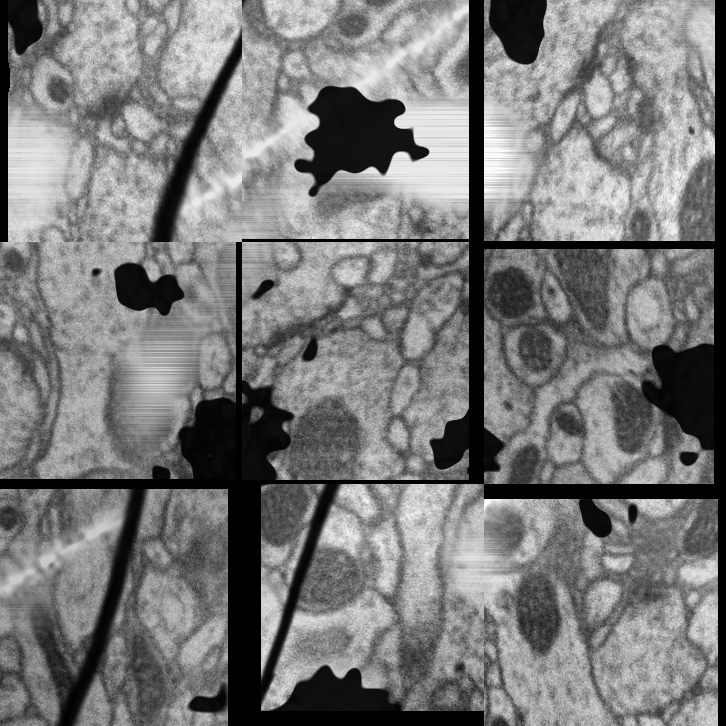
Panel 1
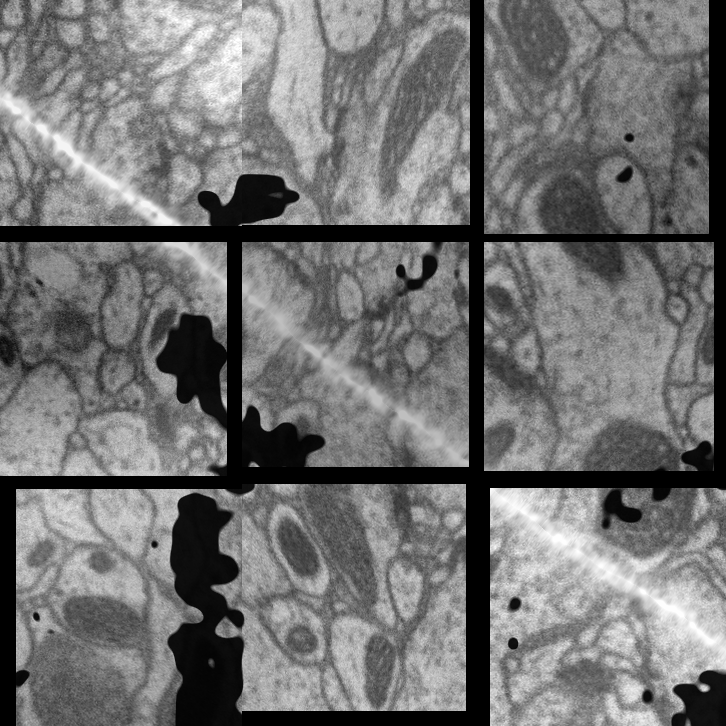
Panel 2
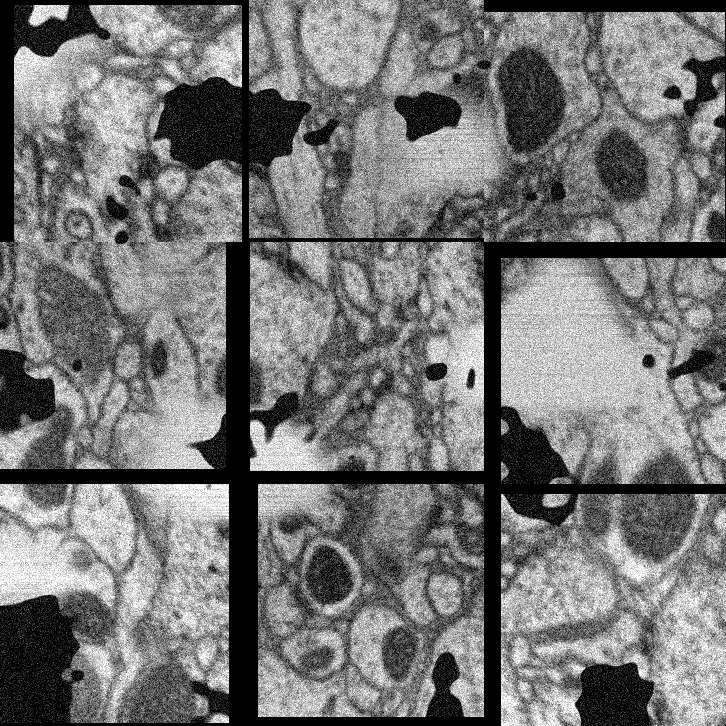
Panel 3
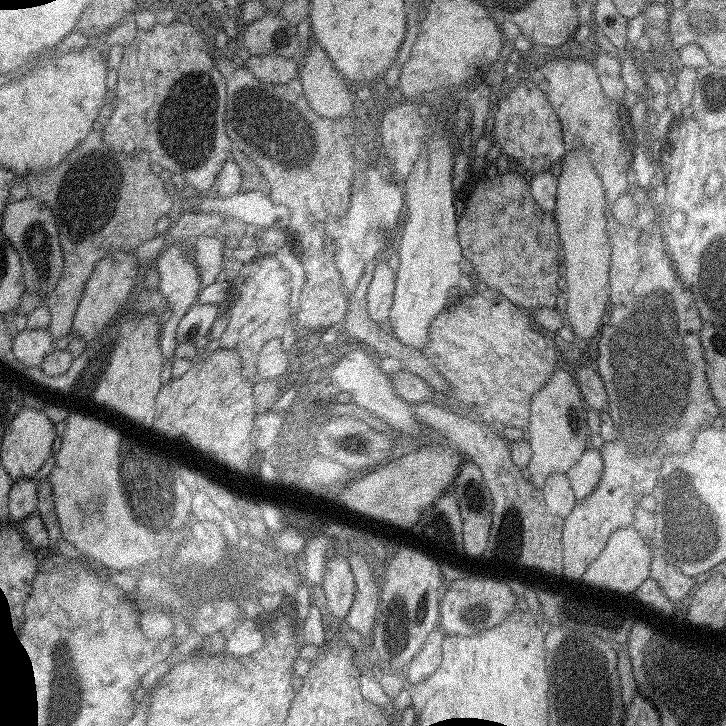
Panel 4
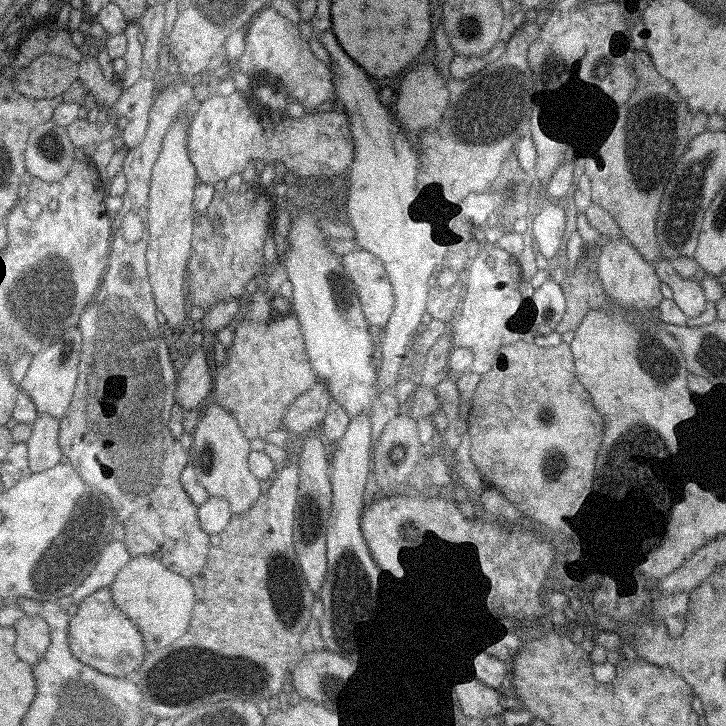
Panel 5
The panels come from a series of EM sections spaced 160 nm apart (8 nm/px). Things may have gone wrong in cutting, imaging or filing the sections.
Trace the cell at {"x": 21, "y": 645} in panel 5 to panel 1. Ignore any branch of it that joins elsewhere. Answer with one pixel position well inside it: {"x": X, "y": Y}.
{"x": 266, "y": 493}

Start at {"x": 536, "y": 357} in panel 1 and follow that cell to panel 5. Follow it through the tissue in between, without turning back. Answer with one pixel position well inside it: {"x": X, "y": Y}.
{"x": 328, "y": 679}

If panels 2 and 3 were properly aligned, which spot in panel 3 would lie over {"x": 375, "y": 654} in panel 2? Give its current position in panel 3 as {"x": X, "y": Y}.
{"x": 404, "y": 641}

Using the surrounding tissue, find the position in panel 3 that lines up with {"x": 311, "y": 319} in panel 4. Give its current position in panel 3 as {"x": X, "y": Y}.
{"x": 406, "y": 292}

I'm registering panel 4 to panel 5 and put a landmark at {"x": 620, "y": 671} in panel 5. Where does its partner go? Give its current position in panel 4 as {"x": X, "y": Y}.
{"x": 228, "y": 644}

